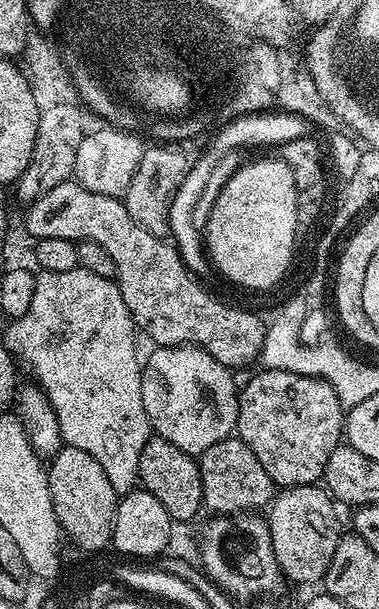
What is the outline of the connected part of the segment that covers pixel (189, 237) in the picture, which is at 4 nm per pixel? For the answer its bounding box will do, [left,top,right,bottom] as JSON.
[169,111,311,279]

